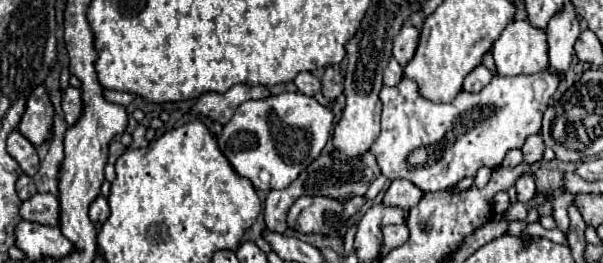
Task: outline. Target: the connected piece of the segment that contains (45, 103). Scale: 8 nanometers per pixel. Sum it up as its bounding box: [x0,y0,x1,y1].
[19,87,53,145]

